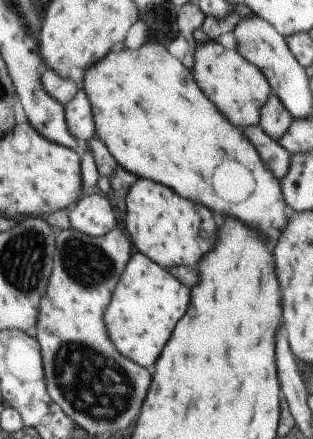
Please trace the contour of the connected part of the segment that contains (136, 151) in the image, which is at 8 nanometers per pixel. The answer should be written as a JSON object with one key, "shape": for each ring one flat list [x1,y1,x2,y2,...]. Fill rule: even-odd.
{"shape":[[143,43,137,49,119,46,102,60,83,70,84,94,90,104,94,136,98,137,120,168,172,188,180,198,202,204,218,216,232,216,266,240,276,240,288,222,280,182,266,168,254,146,232,126,218,108,200,92,192,73,159,43]]}

